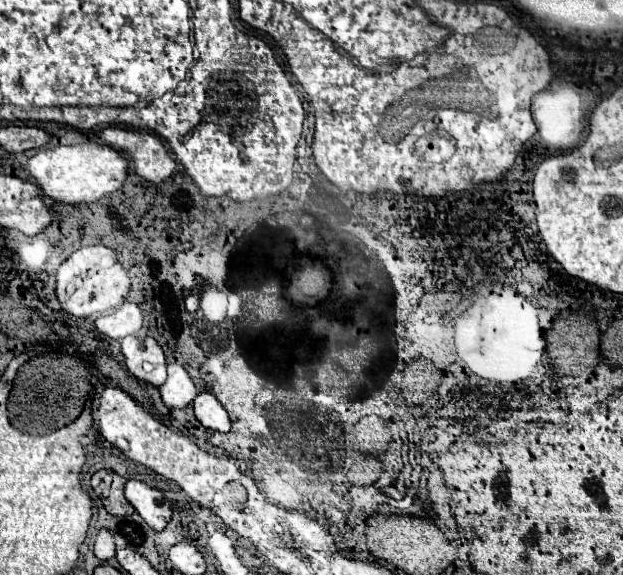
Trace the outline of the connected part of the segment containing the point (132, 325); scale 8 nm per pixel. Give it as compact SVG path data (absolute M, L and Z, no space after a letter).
M124 302L120 308L116 308L112 314L104 314L96 320L96 328L110 336L112 340L122 340L126 336L136 334L142 328L144 322L144 314L142 310L132 304L132 302Z

